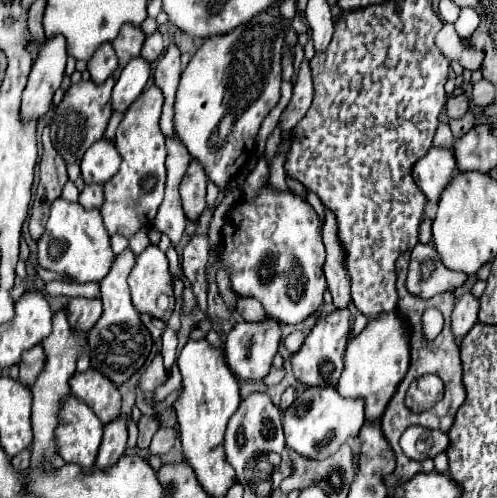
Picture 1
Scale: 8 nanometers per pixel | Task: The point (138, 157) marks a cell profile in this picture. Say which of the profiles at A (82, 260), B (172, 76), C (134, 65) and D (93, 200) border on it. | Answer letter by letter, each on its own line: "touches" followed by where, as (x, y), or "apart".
A: touches (103, 222)
B: touches (161, 109)
C: touches (133, 101)
D: touches (102, 196)

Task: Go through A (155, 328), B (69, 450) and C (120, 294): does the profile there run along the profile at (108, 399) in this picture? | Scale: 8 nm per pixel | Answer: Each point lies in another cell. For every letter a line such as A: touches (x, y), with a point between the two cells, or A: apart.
A: apart
B: touches (89, 407)
C: touches (103, 375)

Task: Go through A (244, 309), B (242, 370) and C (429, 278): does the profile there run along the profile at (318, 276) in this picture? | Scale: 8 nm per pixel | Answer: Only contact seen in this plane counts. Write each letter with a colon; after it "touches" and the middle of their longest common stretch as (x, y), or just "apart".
A: touches (257, 301)
B: touches (275, 320)
C: apart

